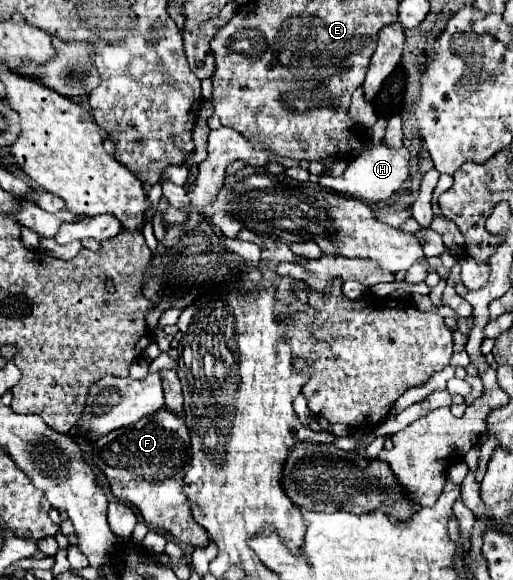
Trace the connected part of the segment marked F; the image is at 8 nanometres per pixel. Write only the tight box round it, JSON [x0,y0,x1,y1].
[96,407,208,547]

